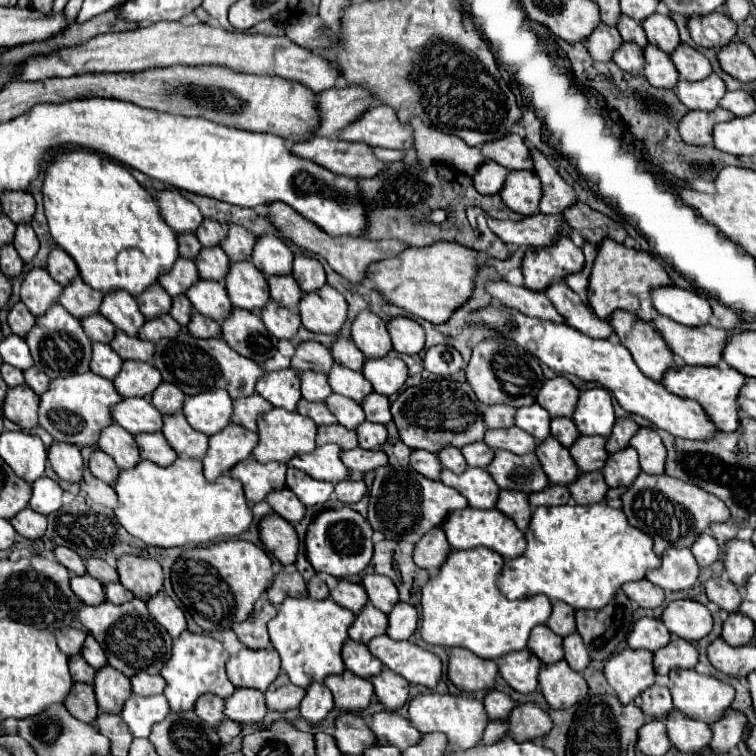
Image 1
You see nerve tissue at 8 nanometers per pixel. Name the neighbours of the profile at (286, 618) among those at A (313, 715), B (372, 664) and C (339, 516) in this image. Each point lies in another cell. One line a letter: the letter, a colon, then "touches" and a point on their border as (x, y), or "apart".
A: touches (313, 682)
B: touches (341, 652)
C: apart

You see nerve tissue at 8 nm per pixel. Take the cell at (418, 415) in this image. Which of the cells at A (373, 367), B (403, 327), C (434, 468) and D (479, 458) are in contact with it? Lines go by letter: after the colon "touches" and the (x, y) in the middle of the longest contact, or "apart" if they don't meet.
A: touches (397, 394)
B: apart
C: touches (425, 450)
D: touches (470, 443)

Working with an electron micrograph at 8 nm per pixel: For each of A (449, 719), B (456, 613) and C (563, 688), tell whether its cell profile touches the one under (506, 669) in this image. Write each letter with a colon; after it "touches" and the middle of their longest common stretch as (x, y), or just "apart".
A: apart
B: touches (511, 652)
C: touches (537, 675)

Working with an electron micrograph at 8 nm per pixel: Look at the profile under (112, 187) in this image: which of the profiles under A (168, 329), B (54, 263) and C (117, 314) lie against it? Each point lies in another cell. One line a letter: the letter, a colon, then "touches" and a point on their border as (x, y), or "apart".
A: apart
B: touches (71, 257)
C: touches (121, 289)

